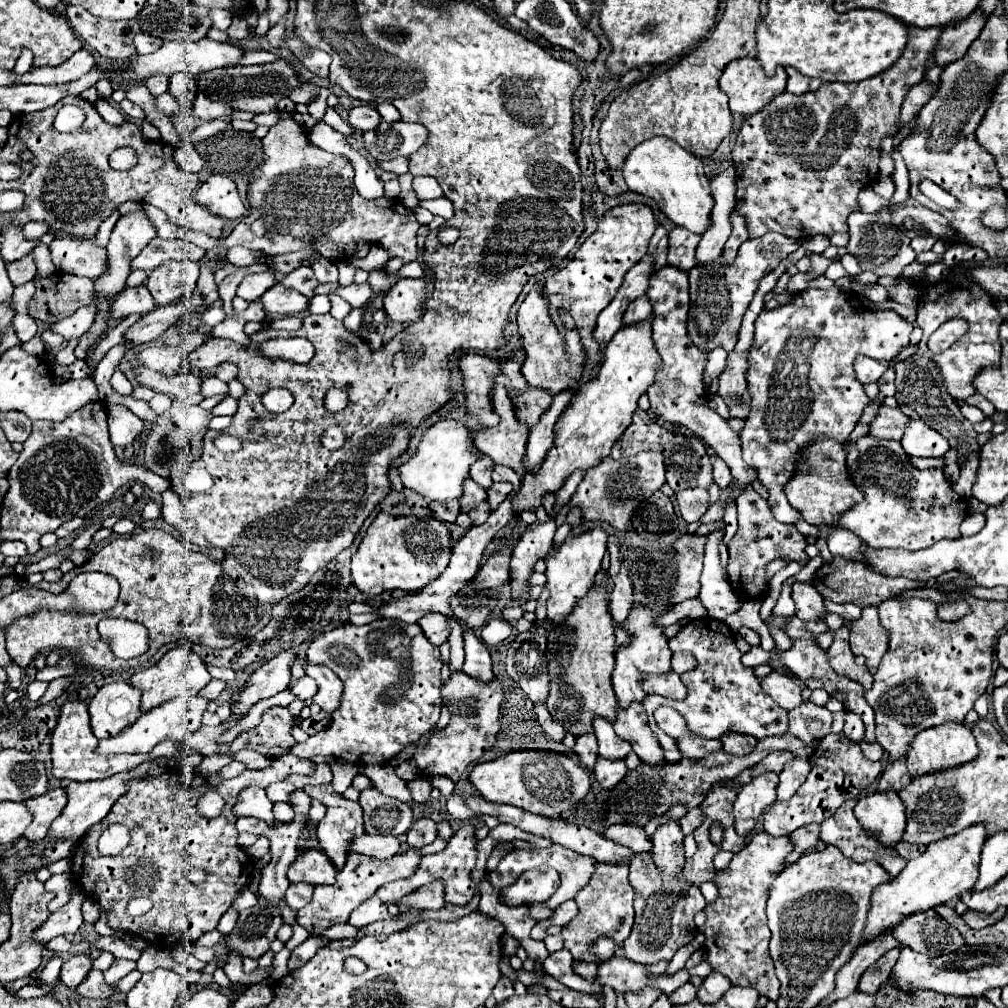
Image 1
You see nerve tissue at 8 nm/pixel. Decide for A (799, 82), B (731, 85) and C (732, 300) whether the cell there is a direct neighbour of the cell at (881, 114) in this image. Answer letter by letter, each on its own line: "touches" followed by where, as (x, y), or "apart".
A: touches (796, 94)
B: touches (766, 105)
C: touches (779, 233)

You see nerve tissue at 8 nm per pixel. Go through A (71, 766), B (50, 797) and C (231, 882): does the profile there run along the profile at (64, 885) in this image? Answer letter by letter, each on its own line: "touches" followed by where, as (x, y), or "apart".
A: apart
B: apart
C: touches (72, 880)

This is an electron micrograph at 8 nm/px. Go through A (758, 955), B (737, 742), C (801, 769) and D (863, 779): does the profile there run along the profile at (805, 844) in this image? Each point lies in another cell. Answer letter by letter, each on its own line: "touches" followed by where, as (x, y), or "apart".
A: touches (789, 852)
B: apart
C: apart
D: touches (803, 826)

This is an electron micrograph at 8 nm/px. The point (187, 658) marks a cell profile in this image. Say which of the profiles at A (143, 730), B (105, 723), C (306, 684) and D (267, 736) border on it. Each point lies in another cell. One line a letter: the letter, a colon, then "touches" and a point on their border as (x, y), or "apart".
A: touches (171, 700)
B: touches (140, 697)
C: apart
D: apart

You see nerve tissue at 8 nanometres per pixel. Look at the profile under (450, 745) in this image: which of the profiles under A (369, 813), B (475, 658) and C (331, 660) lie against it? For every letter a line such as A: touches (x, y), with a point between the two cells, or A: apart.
A: apart
B: touches (476, 678)
C: touches (440, 693)

